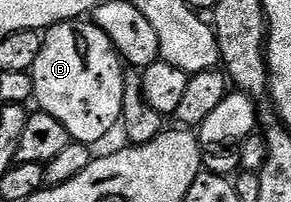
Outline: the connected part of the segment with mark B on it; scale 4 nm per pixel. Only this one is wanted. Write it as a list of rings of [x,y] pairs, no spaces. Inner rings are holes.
[[[88,19],[58,23],[43,34],[43,39],[42,51],[38,51],[38,59],[34,59],[34,67],[30,71],[34,79],[35,104],[40,104],[37,105],[39,112],[54,115],[54,119],[58,119],[62,127],[66,127],[73,142],[95,146],[95,141],[102,140],[112,128],[120,125],[126,72],[122,58],[109,37]]]

